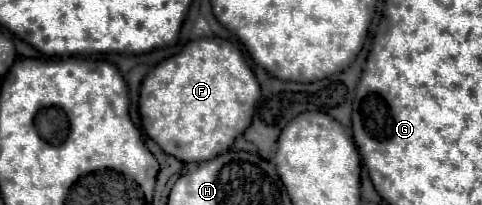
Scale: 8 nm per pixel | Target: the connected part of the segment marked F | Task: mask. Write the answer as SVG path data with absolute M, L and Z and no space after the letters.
M200 38L184 46L180 54L159 62L142 82L140 88L140 116L146 134L170 156L180 162L204 162L230 150L238 134L242 134L252 122L256 100L260 98L260 86L248 66L244 54L224 38Z

